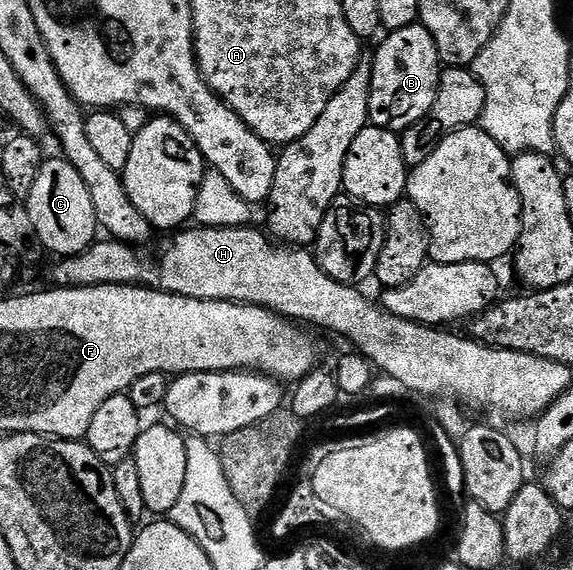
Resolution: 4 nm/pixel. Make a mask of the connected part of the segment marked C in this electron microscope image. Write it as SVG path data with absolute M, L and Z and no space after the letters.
M56 157L44 162L41 173L37 173L33 193L29 193L25 206L36 240L40 244L43 242L55 257L80 255L96 242L95 231L100 230L100 225L97 213L93 213L93 197L89 197L89 189L85 181L81 181L81 173L77 173L77 169L68 159Z

